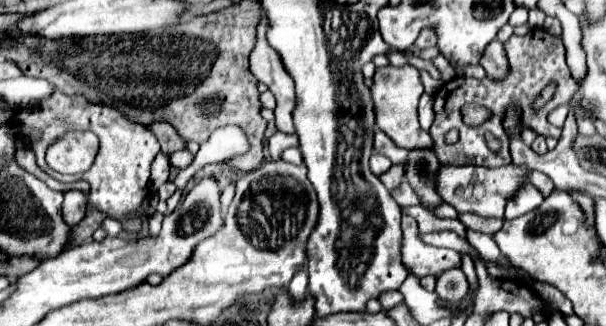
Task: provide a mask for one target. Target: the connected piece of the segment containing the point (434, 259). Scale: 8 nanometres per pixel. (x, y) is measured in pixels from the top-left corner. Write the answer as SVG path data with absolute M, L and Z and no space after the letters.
M403 216L402 258L410 274L417 274L419 278L433 274L439 276L449 268L461 268L461 254L447 248L435 248L425 244L419 238L417 222L413 218Z

